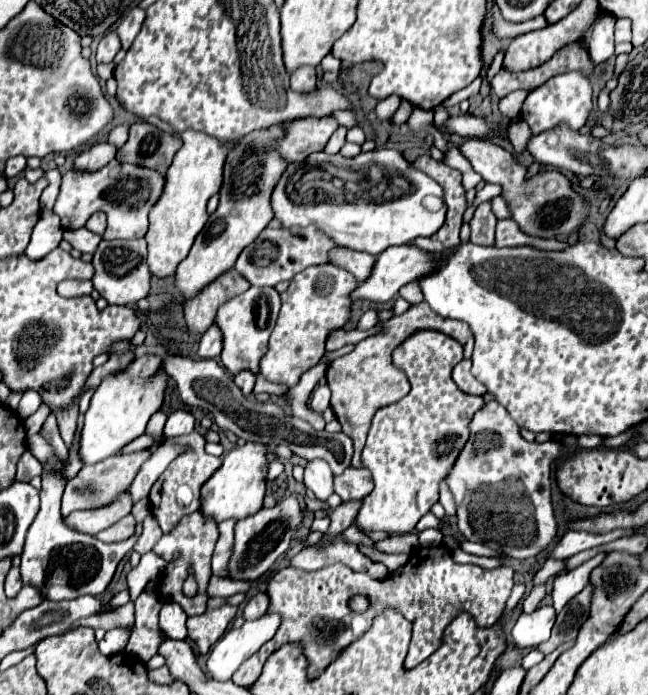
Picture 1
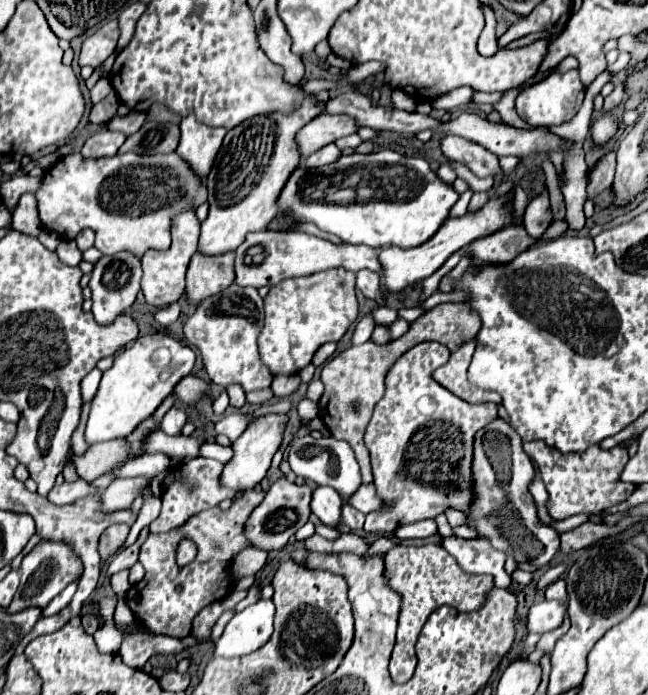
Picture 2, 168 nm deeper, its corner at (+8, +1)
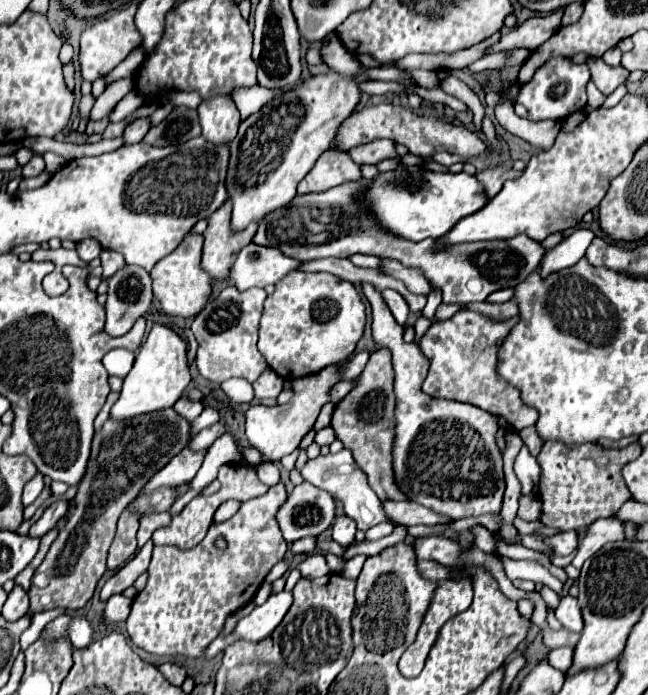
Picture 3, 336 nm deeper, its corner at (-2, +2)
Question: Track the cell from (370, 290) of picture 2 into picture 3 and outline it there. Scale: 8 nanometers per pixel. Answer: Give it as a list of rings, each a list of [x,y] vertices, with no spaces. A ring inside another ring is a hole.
[[[384,290],[382,296],[384,296],[384,300],[386,300],[386,304],[388,304],[390,312],[392,312],[392,316],[396,318],[396,322],[400,326],[404,326],[406,318],[408,318],[408,304],[406,304],[406,300],[398,292],[394,292],[394,290]]]

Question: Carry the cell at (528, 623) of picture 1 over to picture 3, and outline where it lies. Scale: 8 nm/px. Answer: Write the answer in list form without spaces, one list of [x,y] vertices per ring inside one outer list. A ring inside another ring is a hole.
[[[564,596],[560,600],[560,606],[556,608],[556,618],[570,632],[582,632],[582,628],[584,628],[584,620],[582,620],[582,614],[578,608],[578,600],[572,596]]]

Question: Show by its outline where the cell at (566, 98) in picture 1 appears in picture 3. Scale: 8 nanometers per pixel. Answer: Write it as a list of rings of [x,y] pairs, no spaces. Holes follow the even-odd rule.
[[[552,58],[536,70],[530,82],[522,84],[514,102],[514,112],[528,120],[562,120],[586,106],[586,82],[590,80],[590,70],[586,64],[574,64],[570,58]]]

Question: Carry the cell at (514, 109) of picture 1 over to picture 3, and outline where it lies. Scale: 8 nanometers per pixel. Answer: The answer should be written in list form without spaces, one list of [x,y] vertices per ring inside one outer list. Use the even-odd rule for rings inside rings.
[[[590,58],[590,60],[588,60],[588,68],[590,68],[590,72],[592,72],[594,84],[598,86],[598,90],[600,90],[604,96],[610,96],[616,86],[626,84],[628,72],[626,72],[626,68],[622,68],[622,66],[610,68],[610,66],[606,66],[606,64],[602,62],[602,58]]]

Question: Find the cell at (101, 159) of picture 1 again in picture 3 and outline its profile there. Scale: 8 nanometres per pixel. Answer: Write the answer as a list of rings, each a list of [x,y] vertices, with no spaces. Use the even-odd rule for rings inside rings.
[[[138,118],[124,130],[124,144],[136,144],[140,142],[146,132],[150,130],[150,118]]]

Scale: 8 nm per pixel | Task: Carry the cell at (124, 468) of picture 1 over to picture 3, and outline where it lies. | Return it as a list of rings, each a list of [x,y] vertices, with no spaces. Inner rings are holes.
[[[60,500],[60,502],[54,502],[48,510],[44,510],[44,514],[30,526],[28,534],[32,534],[32,538],[42,538],[46,532],[50,532],[56,522],[64,516],[64,512],[68,510],[68,502],[66,500]]]

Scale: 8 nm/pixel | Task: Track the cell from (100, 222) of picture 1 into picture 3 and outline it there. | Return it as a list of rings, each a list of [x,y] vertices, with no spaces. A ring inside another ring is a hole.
[[[88,238],[88,240],[76,244],[76,252],[78,252],[80,260],[86,262],[86,264],[90,264],[94,258],[98,258],[100,250],[102,250],[102,246],[94,238]]]

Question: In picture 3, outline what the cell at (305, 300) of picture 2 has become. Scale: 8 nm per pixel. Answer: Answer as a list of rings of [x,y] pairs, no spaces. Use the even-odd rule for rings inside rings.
[[[294,270],[264,302],[258,350],[278,376],[292,380],[344,362],[362,338],[364,326],[366,312],[354,284],[326,272]]]

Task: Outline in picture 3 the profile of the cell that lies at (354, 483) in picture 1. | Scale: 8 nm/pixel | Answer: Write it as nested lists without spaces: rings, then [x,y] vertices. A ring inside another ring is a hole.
[[[384,502],[382,504],[390,520],[410,526],[410,524],[426,524],[426,526],[438,526],[438,524],[450,524],[452,518],[444,518],[442,514],[436,514],[434,510],[428,510],[416,502]]]

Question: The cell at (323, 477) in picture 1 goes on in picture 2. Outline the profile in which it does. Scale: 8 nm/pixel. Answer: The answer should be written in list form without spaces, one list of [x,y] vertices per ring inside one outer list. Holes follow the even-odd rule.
[[[314,487],[310,507],[312,507],[312,513],[316,513],[324,525],[336,527],[340,533],[350,531],[346,525],[340,523],[342,499],[340,499],[338,491],[334,491],[332,487]]]

